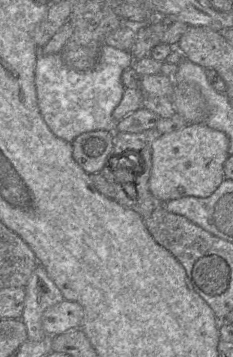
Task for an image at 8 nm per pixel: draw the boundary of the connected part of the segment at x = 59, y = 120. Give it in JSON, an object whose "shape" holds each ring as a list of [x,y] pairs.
{"shape":[[[104,44],[98,62],[92,69],[76,71],[64,63],[60,53],[41,54],[38,49],[35,65],[37,101],[40,113],[52,133],[72,144],[77,136],[85,132],[115,132],[118,121],[114,119],[113,111],[125,90],[121,76],[133,59],[130,51]]]}

